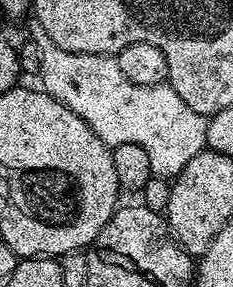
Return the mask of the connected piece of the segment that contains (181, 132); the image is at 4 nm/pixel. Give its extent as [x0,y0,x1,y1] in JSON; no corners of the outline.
[36,37,208,180]

